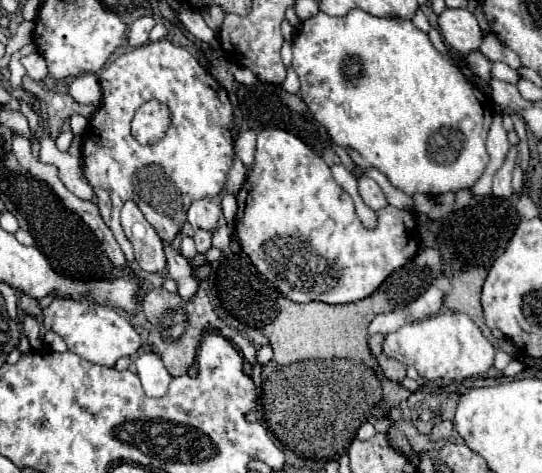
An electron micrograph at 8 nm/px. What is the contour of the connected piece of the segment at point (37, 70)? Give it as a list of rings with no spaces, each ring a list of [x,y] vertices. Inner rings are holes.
[[[38,52],[24,56],[24,58],[22,58],[22,64],[24,64],[24,68],[26,68],[26,74],[28,74],[32,80],[36,80],[36,82],[40,82],[42,78],[46,78],[46,74],[48,74],[46,62],[42,60],[42,56],[38,56]]]

